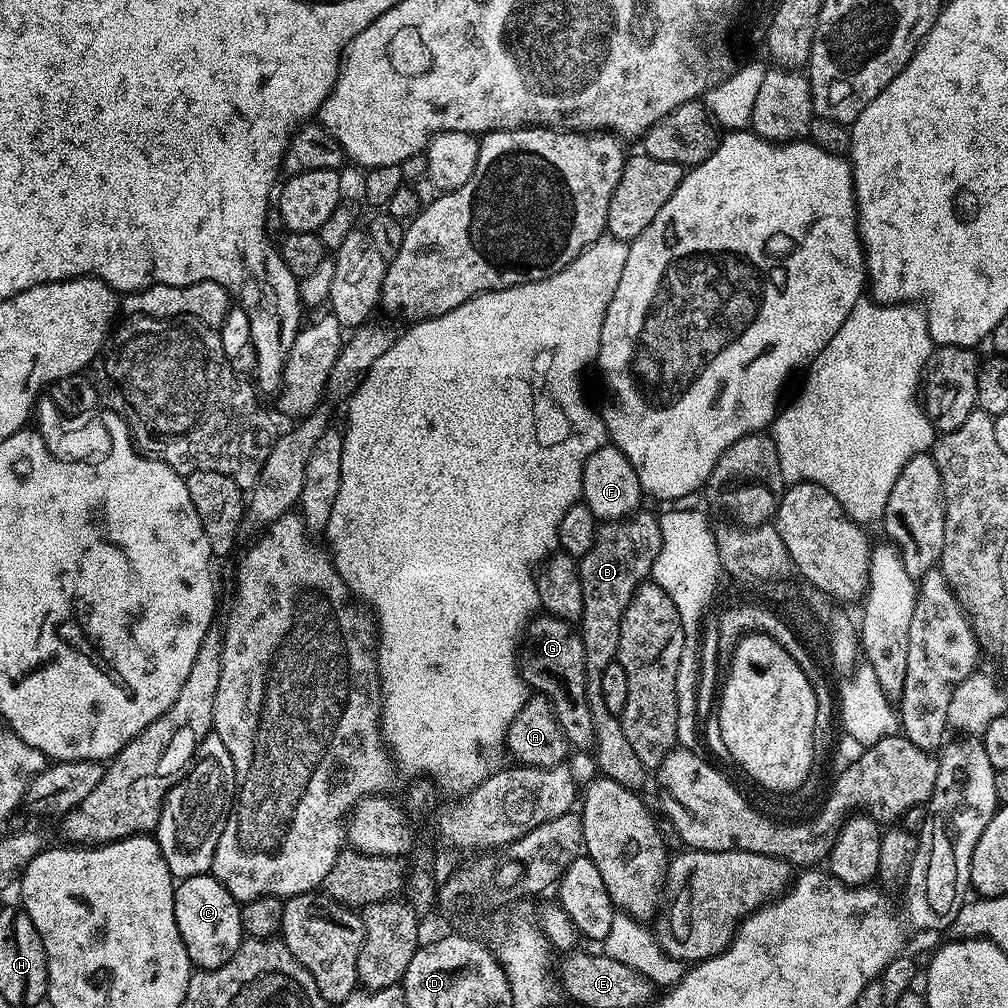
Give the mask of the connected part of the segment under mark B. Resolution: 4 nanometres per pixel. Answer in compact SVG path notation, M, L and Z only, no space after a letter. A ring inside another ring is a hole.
M636 510L620 520L601 523L596 530L594 546L586 555L579 557L580 581L582 582L582 614L578 631L584 643L584 676L586 678L586 702L590 706L590 718L594 718L594 755L596 771L605 780L618 782L633 790L647 782L650 770L642 766L638 754L634 754L622 730L619 716L606 710L602 699L602 670L616 659L618 634L626 606L634 598L640 585L652 575L652 567L662 546L662 530L659 529L657 513Z

